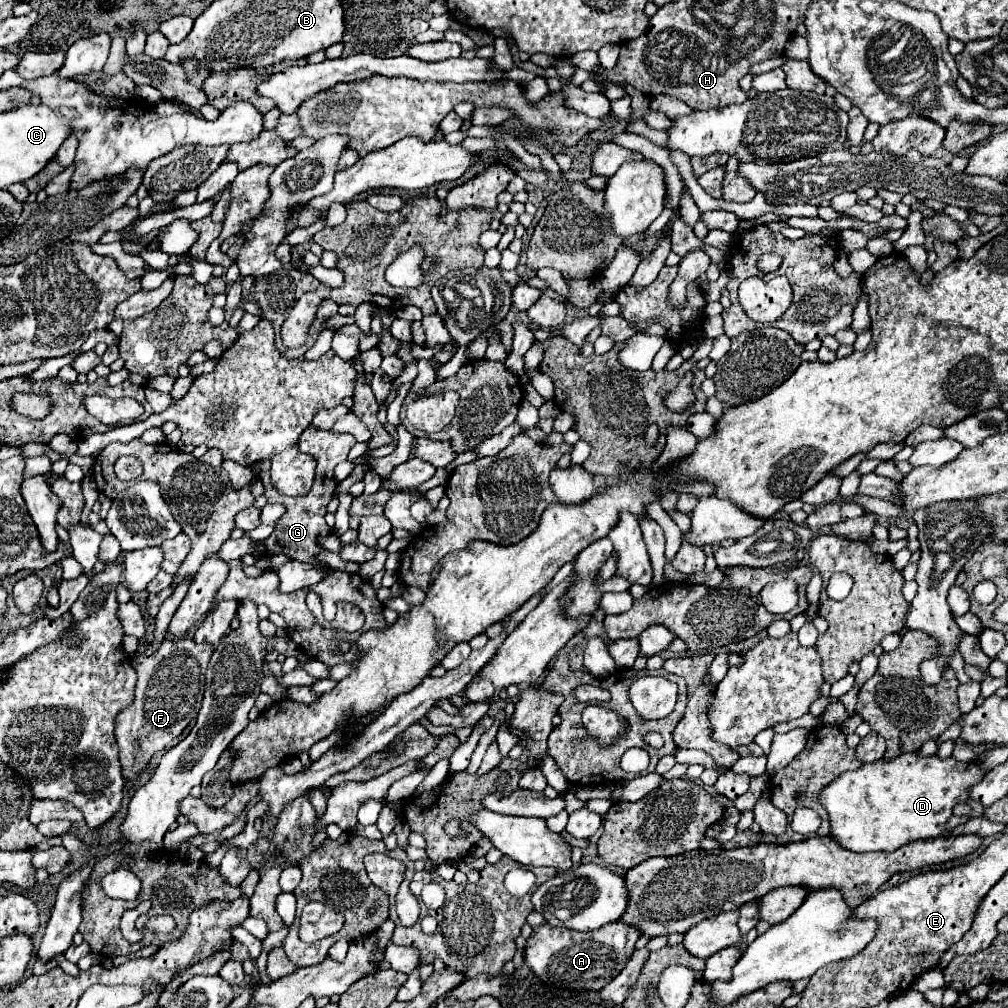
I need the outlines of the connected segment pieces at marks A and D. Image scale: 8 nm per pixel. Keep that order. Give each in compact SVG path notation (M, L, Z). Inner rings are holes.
M610 922L592 932L578 932L578 930L554 928L550 924L542 924L534 928L534 934L526 940L524 960L526 960L526 966L530 966L530 970L534 970L538 978L542 978L542 982L550 982L550 986L570 986L570 990L600 990L620 974L626 960L634 952L634 944L638 938L640 938L640 932L622 922Z
M910 752L894 758L894 762L878 760L872 764L862 764L854 772L840 774L834 782L830 782L828 786L824 786L824 790L820 790L818 800L830 816L830 836L842 848L852 852L878 852L878 850L890 852L918 838L926 840L926 838L944 836L948 832L946 822L952 816L954 804L966 802L968 788L976 784L980 778L982 778L982 770L976 762L964 764L954 760L952 756L946 760L938 756L920 758L916 752Z

